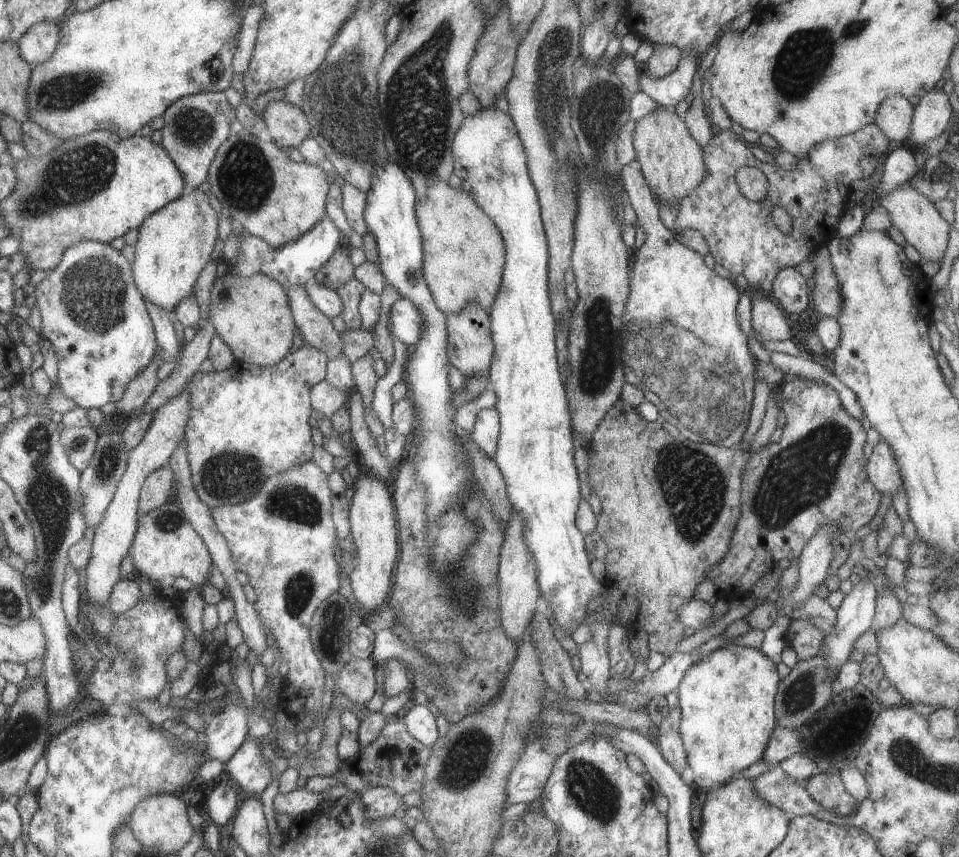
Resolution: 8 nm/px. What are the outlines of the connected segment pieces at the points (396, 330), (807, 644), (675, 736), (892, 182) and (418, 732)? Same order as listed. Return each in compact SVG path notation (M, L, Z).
M401 297L392 303L388 313L388 331L408 348L414 347L423 330L423 318L415 304Z
M801 618L801 620L790 620L785 640L794 650L797 661L802 661L809 660L819 653L823 636L819 628L815 628L809 620Z
M678 708L668 709L665 720L657 726L657 748L665 762L681 776L688 774L686 752L679 736L679 721L681 713Z
M893 148L887 156L885 155L880 185L872 202L875 203L875 198L881 196L881 192L887 194L900 184L907 183L909 178L921 173L918 163L915 162L913 148Z
M427 704L413 705L402 718L403 726L411 738L419 744L431 747L439 737L435 724L434 710Z

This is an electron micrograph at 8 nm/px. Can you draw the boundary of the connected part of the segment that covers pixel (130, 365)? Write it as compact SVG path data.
M83 241L83 242L79 242L79 244L75 244L75 246L70 246L70 247L69 247L69 248L66 248L66 249L65 249L65 250L64 250L64 251L63 251L63 254L62 254L62 256L61 256L61 258L59 258L59 260L60 260L60 261L59 261L59 262L58 262L58 263L57 263L57 266L55 266L55 268L52 268L52 269L51 269L51 270L50 270L50 271L47 271L47 272L46 272L46 276L45 276L45 277L44 277L44 278L43 278L43 279L42 279L42 280L41 280L41 281L40 281L40 282L39 282L39 284L38 284L38 285L37 285L37 286L36 286L36 287L35 287L35 288L34 288L34 291L33 291L33 292L32 292L32 293L33 293L33 295L34 295L34 297L35 297L35 303L34 303L34 305L35 305L35 306L37 306L37 308L38 308L38 311L39 311L39 314L40 314L40 328L39 328L39 334L38 334L38 335L39 335L39 337L40 337L40 336L41 336L41 338L45 338L45 339L46 339L46 340L47 340L47 341L48 341L48 342L49 342L49 343L50 343L50 346L51 346L51 347L52 347L52 349L53 349L53 352L55 352L55 356L56 356L56 359L57 359L57 372L56 372L56 376L57 376L57 381L56 381L56 383L54 383L54 382L53 382L53 383L51 383L51 391L50 391L50 392L49 392L49 394L48 394L48 395L47 395L47 396L41 396L41 395L39 395L39 394L37 394L37 393L34 393L34 392L30 392L30 390L29 390L29 389L27 389L27 390L24 390L24 389L21 389L21 390L22 390L22 391L21 391L21 395L22 395L22 397L24 397L24 399L25 399L25 401L26 401L26 403L27 403L27 412L28 412L28 413L35 413L35 414L37 414L37 412L36 412L36 410L37 410L37 409L38 409L38 408L42 408L42 407L44 407L44 408L45 408L45 407L47 407L47 404L48 404L48 401L49 401L49 396L50 396L50 393L51 393L51 392L52 392L52 391L53 391L53 390L54 390L54 389L56 389L56 390L58 390L58 393L60 393L60 394L61 394L61 395L63 395L63 396L65 396L65 398L71 398L71 400L73 400L73 401L74 401L74 402L75 402L75 404L77 404L77 406L79 406L79 407L81 407L81 408L83 408L83 409L84 409L84 410L85 410L85 411L87 411L87 410L88 410L88 409L98 409L98 408L101 408L101 406L103 406L103 404L106 404L106 403L107 403L107 402L113 402L113 404L115 404L115 402L117 402L117 400L119 400L119 398L121 398L121 396L123 396L123 392L125 392L125 389L126 389L126 384L127 384L127 383L128 383L128 382L129 382L129 381L130 381L130 380L131 380L131 379L132 379L132 378L133 378L133 376L135 376L135 374L137 374L137 372L139 372L139 370L141 370L141 369L142 369L142 368L143 368L143 367L145 367L145 366L147 366L147 364L149 364L149 362L151 362L151 360L153 360L153 356L155 356L155 350L156 350L156 348L157 348L157 344L156 344L156 338L155 338L155 335L154 335L154 330L153 330L153 325L152 325L152 322L151 322L151 319L150 319L150 318L149 318L149 315L148 315L148 312L147 312L147 309L146 309L146 302L145 302L145 300L143 300L143 296L141 296L141 294L139 294L139 290L138 290L138 288L137 288L137 287L136 287L136 286L135 286L135 282L134 282L134 280L133 280L133 270L132 270L132 268L131 268L131 263L130 263L130 262L129 262L129 261L128 261L128 260L127 260L127 259L126 259L126 258L125 258L125 257L124 257L124 255L123 255L123 254L122 254L122 252L121 252L121 251L120 251L120 250L117 250L117 249L115 249L115 248L113 248L113 247L111 247L111 246L110 246L110 245L109 245L109 244L108 244L108 243L102 243L102 242L101 242L101 241L87 241L87 242L85 242L85 241Z

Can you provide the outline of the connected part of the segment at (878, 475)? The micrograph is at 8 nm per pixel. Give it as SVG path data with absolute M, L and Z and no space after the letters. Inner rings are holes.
M881 439L875 446L872 446L866 467L869 482L881 493L887 492L891 495L901 488L903 480L899 474L899 466L885 440Z

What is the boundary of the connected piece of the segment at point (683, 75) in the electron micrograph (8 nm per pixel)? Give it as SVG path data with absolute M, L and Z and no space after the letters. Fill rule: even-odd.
M687 52L685 56L680 58L675 70L671 74L667 74L667 76L655 79L643 72L639 75L637 74L637 84L639 84L637 92L643 92L645 96L649 96L658 106L673 110L673 106L677 102L689 100L691 78L693 78L696 69L699 69L699 67L695 52L693 54Z

